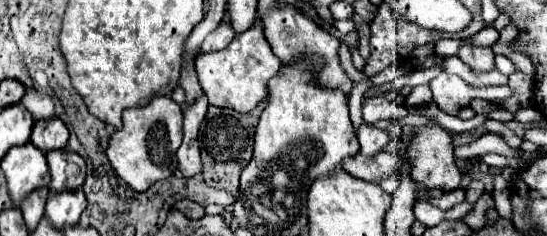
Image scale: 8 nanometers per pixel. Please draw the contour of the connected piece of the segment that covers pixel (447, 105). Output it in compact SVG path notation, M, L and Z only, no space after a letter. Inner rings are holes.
M442 71L436 79L430 81L430 91L432 91L432 101L446 113L456 115L458 109L470 103L470 99L480 97L480 99L506 99L510 97L512 89L508 85L502 87L486 87L486 89L472 89L464 79L458 75L450 75Z

